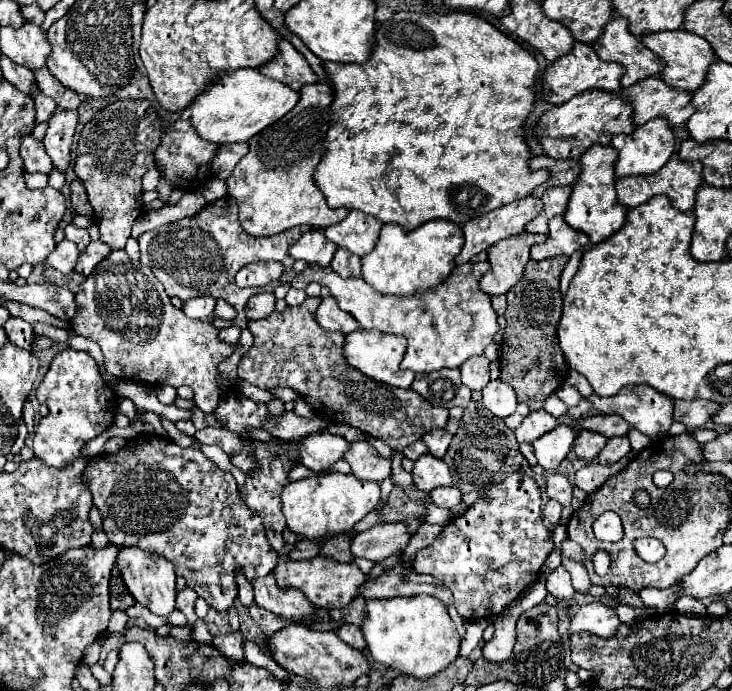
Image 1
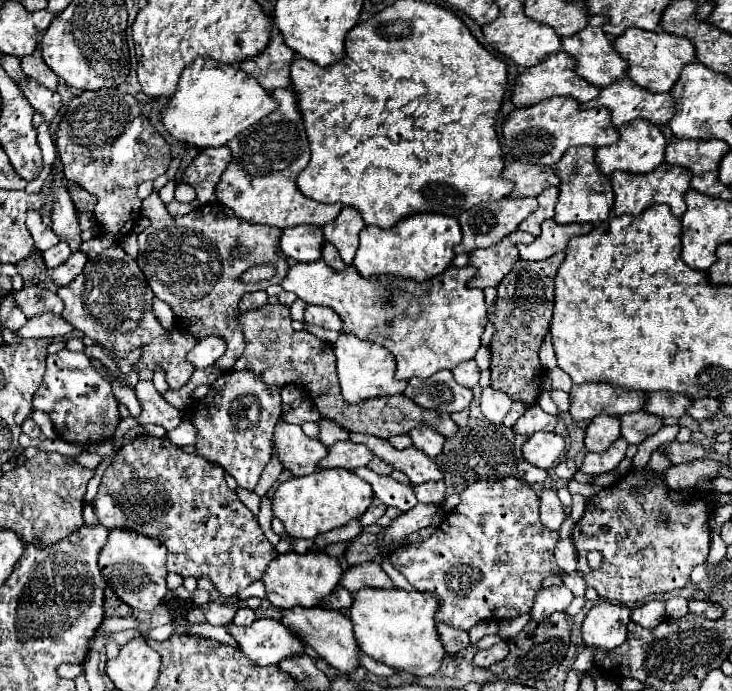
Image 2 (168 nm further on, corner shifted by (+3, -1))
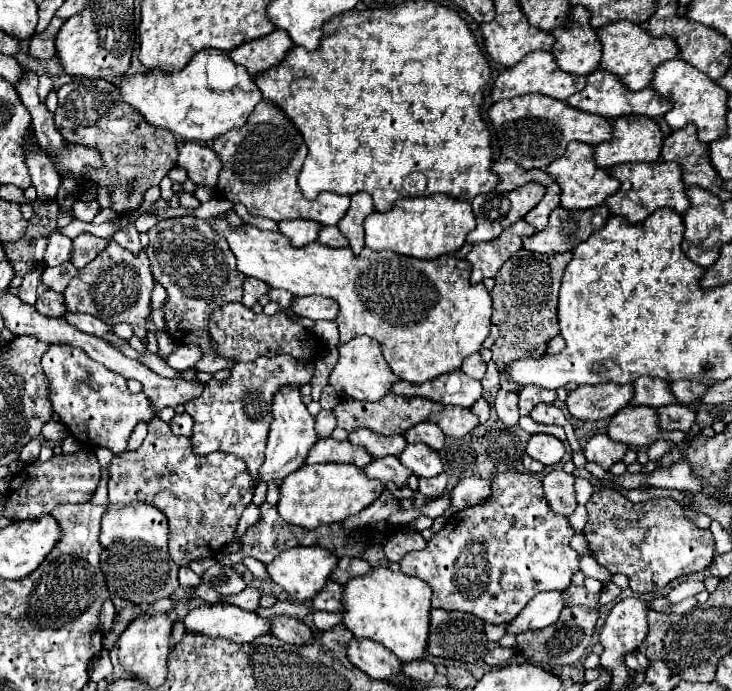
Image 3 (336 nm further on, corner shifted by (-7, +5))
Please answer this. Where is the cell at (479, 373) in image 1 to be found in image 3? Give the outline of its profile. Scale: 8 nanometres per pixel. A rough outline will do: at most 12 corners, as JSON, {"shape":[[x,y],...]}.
{"shape":[[479,353],[467,357],[461,369],[473,379],[483,379],[485,361]]}

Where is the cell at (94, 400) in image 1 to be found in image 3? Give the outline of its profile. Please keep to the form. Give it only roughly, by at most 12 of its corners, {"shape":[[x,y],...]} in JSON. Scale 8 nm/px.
{"shape":[[75,347],[41,365],[53,411],[83,443],[115,455],[139,421],[143,393]]}

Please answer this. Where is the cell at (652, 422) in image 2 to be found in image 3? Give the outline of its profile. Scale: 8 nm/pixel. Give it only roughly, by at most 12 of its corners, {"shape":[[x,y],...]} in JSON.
{"shape":[[685,405],[657,409],[661,431],[687,433],[695,411]]}

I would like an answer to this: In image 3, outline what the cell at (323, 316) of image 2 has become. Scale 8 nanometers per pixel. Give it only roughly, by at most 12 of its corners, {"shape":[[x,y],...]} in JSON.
{"shape":[[297,297],[297,315],[333,321],[339,305],[327,297]]}

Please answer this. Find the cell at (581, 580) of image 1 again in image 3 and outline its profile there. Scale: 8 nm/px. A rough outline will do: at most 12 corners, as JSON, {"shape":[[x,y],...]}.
{"shape":[[575,533],[571,547],[579,557],[589,555],[587,539],[583,533]]}

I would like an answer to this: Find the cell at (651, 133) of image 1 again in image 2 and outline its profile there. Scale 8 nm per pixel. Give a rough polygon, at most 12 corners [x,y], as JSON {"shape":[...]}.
{"shape":[[645,119],[621,125],[595,151],[601,173],[649,173],[665,159],[665,137]]}

